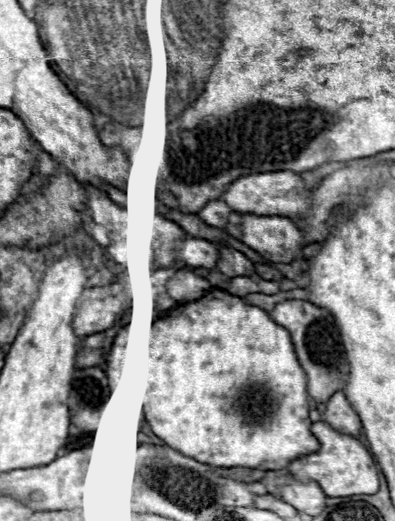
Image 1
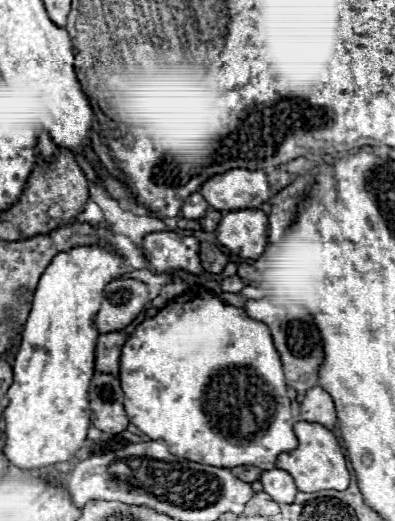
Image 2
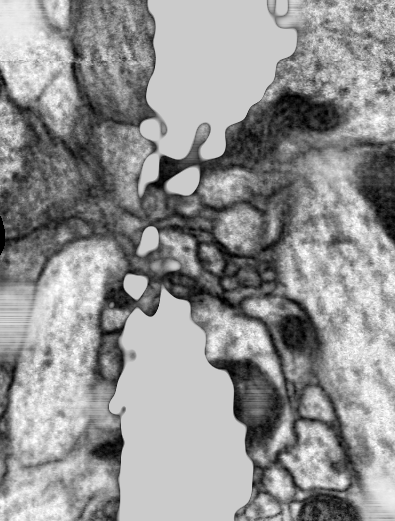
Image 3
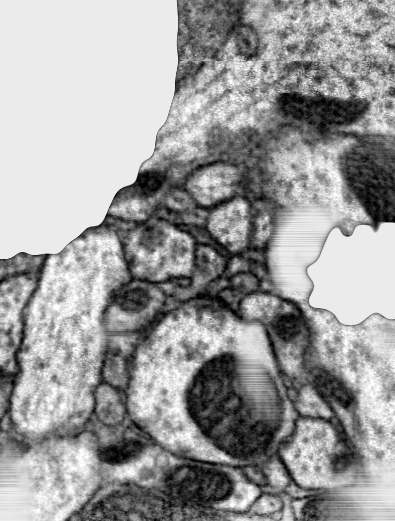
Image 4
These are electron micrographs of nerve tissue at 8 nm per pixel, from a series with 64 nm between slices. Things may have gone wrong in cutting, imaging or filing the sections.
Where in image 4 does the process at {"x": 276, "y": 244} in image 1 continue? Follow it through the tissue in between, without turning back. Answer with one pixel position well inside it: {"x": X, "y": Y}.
{"x": 229, "y": 222}

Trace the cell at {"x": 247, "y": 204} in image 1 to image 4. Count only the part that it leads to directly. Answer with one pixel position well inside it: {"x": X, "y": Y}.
{"x": 210, "y": 185}

